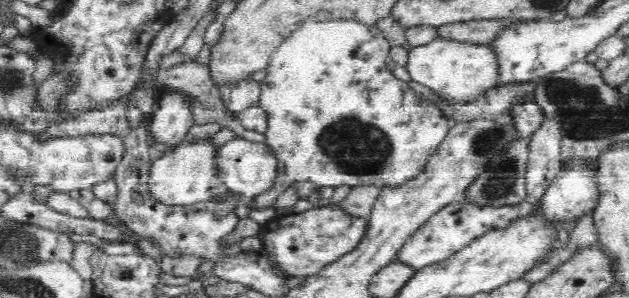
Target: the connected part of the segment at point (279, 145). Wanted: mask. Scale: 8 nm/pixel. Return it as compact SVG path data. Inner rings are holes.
M332 20L304 22L298 29L290 33L274 50L274 53L268 59L268 65L266 65L267 75L258 83L260 84L260 89L257 106L268 117L267 129L265 131L267 145L271 148L275 159L286 164L286 172L283 179L278 180L270 191L263 192L262 195L252 199L251 205L247 207L247 210L265 210L270 208L278 196L296 182L311 181L319 187L333 188L342 184L350 185L353 188L374 183L379 190L385 186L394 187L405 181L413 180L420 173L423 173L428 160L435 154L438 146L446 138L447 132L450 129L450 123L446 121L446 118L442 117L438 109L429 106L429 103L422 96L414 92L408 86L408 82L396 78L392 74L390 66L386 67L386 58L389 56L390 48L390 44L388 44L386 38L382 36L375 25L369 26L356 20Z

